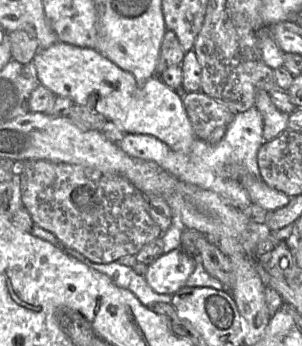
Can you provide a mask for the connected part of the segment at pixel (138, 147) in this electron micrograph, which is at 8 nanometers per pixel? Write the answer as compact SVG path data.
M256 106L235 113L220 141L209 144L196 138L188 152L173 150L158 138L141 133L125 133L123 139L115 143L129 156L155 162L177 179L214 191L233 206L246 209L254 203L241 184L240 177L245 172L259 176L257 152L265 142L262 137L263 121L263 116Z

